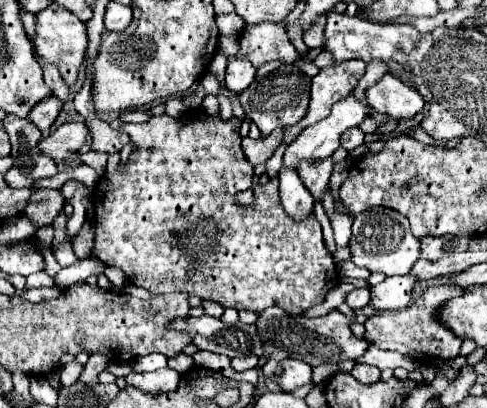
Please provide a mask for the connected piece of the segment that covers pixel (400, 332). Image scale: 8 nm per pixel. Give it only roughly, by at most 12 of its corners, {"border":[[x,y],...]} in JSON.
{"border":[[431,286],[411,308],[375,314],[365,340],[417,362],[463,344],[437,320],[459,286]]}

